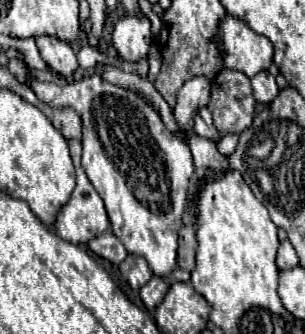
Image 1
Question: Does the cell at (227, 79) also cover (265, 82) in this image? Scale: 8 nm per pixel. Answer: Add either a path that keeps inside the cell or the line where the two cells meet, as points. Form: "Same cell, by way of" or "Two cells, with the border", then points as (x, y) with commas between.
Two cells, with the border (251, 79), (252, 94), (254, 95), (254, 98), (256, 99), (256, 102), (259, 105)

